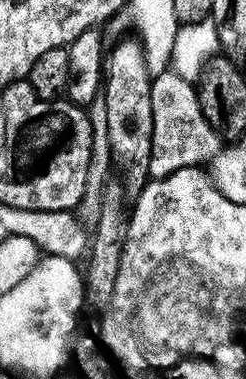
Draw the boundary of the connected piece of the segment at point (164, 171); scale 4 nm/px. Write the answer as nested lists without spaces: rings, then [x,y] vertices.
[[[172,70],[157,73],[150,81],[152,90],[152,158],[150,174],[159,180],[176,170],[196,168],[214,159],[223,147],[223,137],[204,118],[198,93],[189,80],[180,78]]]

